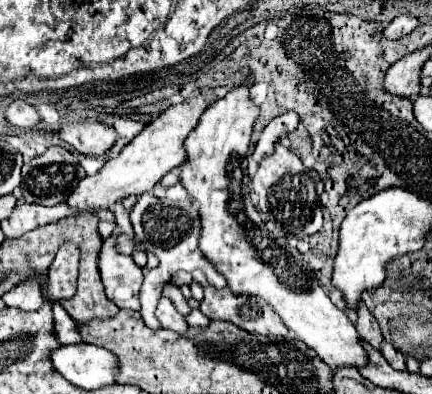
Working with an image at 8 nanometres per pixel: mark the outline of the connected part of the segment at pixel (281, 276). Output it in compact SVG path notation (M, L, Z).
M249 80L233 88L225 98L213 102L185 140L187 160L179 166L181 186L199 204L199 248L225 276L233 294L263 298L283 324L293 330L301 342L315 350L325 364L331 368L343 364L365 366L369 358L357 336L355 324L331 302L303 254L293 248L285 236L283 240L271 238L261 214L249 200L245 156L259 108L249 100L247 84Z

